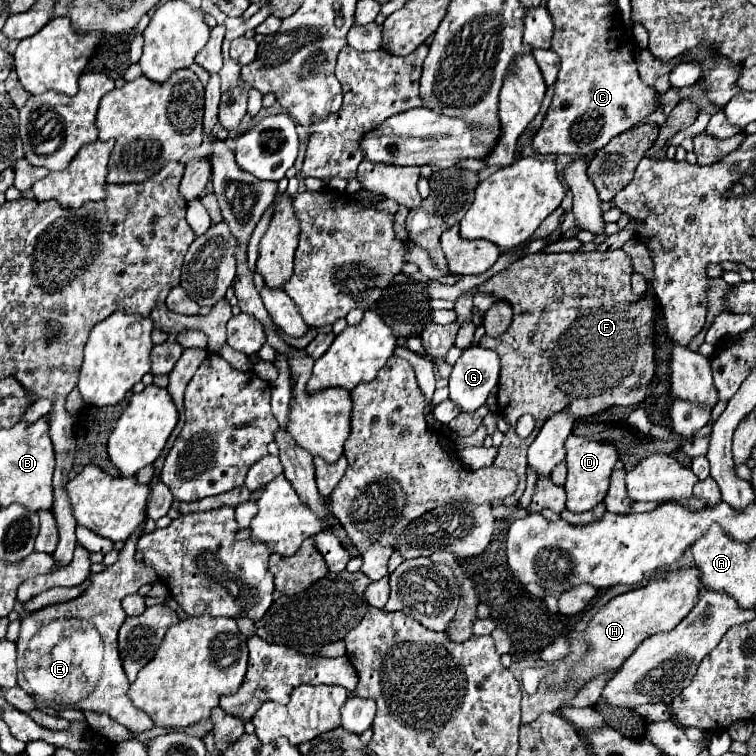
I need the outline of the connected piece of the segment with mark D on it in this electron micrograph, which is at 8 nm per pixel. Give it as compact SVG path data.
M571 434L565 440L565 462L567 462L567 482L565 482L565 492L567 492L567 510L571 512L587 512L593 510L597 504L603 502L607 488L609 488L609 474L617 462L617 450L613 444L603 444L595 440L587 440L583 436Z

